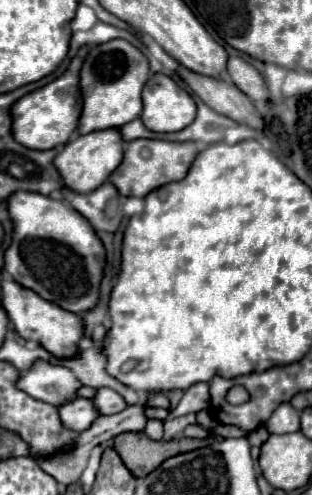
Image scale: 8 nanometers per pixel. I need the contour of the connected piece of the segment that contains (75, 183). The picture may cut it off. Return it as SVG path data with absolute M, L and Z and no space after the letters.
M107 129L107 133L87 133L87 137L77 135L75 139L71 139L63 147L63 151L55 157L55 167L59 169L69 189L79 193L89 193L107 181L107 177L115 171L121 159L123 159L121 129Z

